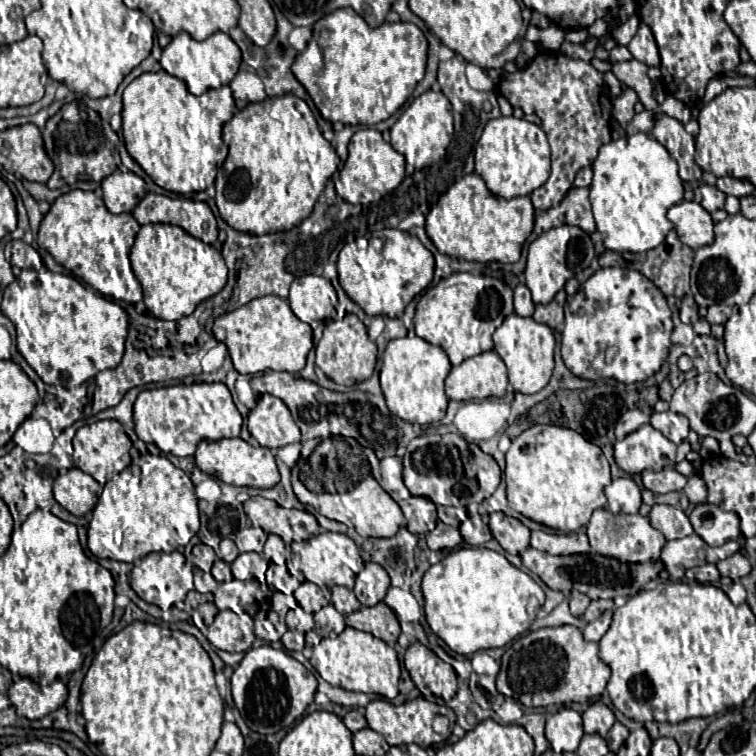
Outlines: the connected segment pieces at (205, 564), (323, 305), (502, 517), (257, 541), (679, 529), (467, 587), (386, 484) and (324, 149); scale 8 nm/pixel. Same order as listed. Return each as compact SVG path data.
M195 535L191 539L191 541L184 547L183 554L186 558L191 556L192 553L194 554L194 570L196 570L196 568L200 568L200 572L206 572L206 574L211 574L211 568L215 560L217 560L218 558L211 547L203 543L198 544L199 542L199 537Z
M302 276L296 278L290 286L288 296L292 312L306 324L314 320L324 320L336 304L336 292L330 280L324 276Z
M504 512L490 514L490 530L492 536L498 540L498 544L508 554L520 554L528 548L530 542L530 530L516 518L506 516Z
M251 522L250 528L238 530L238 534L232 539L240 552L262 552L266 538L266 532L262 528L252 528Z
M654 504L648 518L650 518L650 524L666 536L666 540L676 540L676 538L694 534L690 520L680 506Z
M484 546L456 548L438 564L430 566L422 578L424 614L434 634L438 634L454 652L472 654L476 650L500 648L526 632L536 618L538 608L544 604L542 588L520 568L512 566L502 554Z
M398 456L380 460L380 470L382 471L380 484L396 502L410 498L410 492L402 482L402 460Z
M292 94L248 104L236 112L230 122L224 124L222 140L228 146L228 158L222 166L226 174L220 176L214 198L218 212L222 220L234 230L258 236L300 226L310 216L318 196L324 192L326 180L336 172L340 162L332 144L322 136L308 104Z

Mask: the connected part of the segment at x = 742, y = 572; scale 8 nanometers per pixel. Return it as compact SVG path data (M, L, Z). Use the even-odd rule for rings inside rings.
M736 552L734 556L730 556L726 560L720 560L716 566L718 566L718 570L720 570L722 576L728 576L732 580L738 580L738 578L750 574L750 562L740 552Z

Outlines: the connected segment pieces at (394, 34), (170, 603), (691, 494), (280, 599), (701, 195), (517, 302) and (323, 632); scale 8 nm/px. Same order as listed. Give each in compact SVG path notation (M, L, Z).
M338 8L314 24L314 36L306 50L296 56L292 72L296 80L300 80L300 84L306 88L324 120L342 122L350 126L372 126L382 120L388 120L410 98L416 84L424 78L426 56L428 42L416 24L384 22L378 28L370 28L364 18L358 16L352 8Z
M152 552L138 562L134 562L132 574L130 574L130 586L132 590L150 604L160 606L164 612L176 608L180 602L184 602L186 594L194 590L192 584L192 568L186 564L186 558L180 552Z
M694 474L694 476L688 478L688 484L684 486L684 494L688 496L688 500L692 504L700 504L700 502L706 500L708 490L706 490L706 484L704 484L704 480L702 480L700 474Z
M275 591L270 599L271 609L275 611L281 621L286 617L289 610L295 609L298 606L293 595L285 595L279 591Z
M702 184L700 188L696 188L696 202L702 204L708 212L714 212L714 210L722 210L724 208L724 198L726 194L720 192L716 186L708 186L708 184Z
M518 284L514 288L514 312L518 316L532 316L534 302L530 298L530 290L526 284Z
M332 604L324 606L314 614L316 634L320 638L334 638L338 636L346 624L344 624L344 614L340 614Z

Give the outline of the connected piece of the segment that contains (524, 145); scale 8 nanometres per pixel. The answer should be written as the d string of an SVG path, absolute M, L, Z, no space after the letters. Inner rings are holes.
M514 116L490 120L476 146L476 174L480 174L492 194L502 198L526 196L540 188L550 176L550 146L540 126Z

